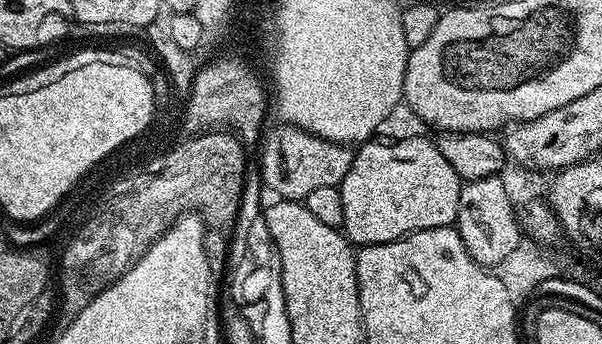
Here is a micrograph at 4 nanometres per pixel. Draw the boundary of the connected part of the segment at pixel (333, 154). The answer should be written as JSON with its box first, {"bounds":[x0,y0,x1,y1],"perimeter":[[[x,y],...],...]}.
{"bounds":[258,126,353,201],"perimeter":[[[279,126],[263,136],[262,146],[259,148],[258,164],[263,186],[276,194],[273,196],[284,201],[302,201],[310,193],[314,193],[314,189],[339,187],[346,173],[350,173],[353,148],[323,139],[300,127]]]}

